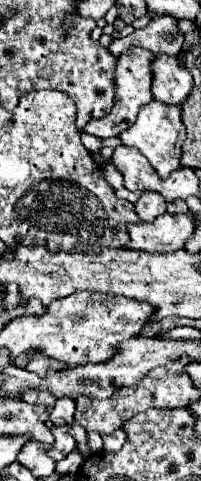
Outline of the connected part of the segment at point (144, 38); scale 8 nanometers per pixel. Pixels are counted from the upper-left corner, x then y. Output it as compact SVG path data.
M156 16L148 26L134 30L126 38L116 38L108 48L112 54L122 54L130 46L142 46L152 50L154 54L176 56L182 50L184 34L178 30L178 18L172 16Z

